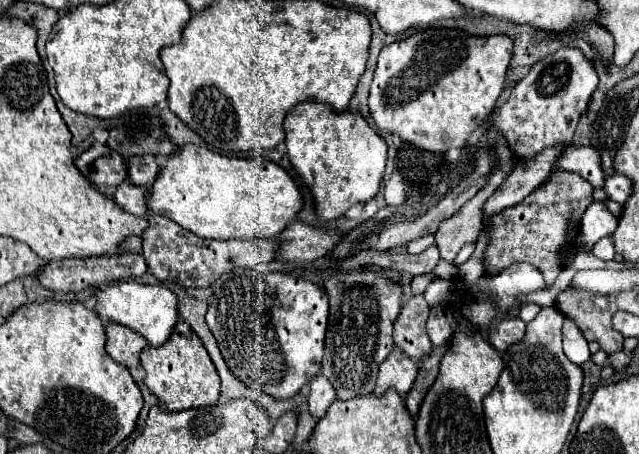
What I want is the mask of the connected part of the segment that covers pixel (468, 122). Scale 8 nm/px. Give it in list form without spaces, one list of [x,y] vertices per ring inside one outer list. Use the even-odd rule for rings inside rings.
[[[430,27],[418,31],[406,39],[386,45],[378,55],[378,67],[374,73],[368,105],[370,115],[380,131],[398,133],[404,141],[418,145],[432,153],[446,153],[448,149],[460,149],[466,145],[472,131],[476,131],[484,119],[492,113],[504,83],[512,57],[512,39],[504,33],[488,37],[470,35],[462,29]]]

